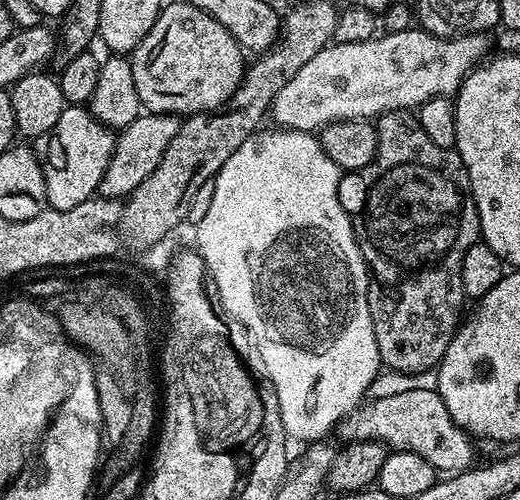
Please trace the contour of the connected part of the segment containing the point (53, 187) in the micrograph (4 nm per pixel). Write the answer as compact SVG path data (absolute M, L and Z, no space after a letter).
M65 105L62 116L58 116L58 124L54 124L48 134L34 142L34 151L44 177L47 205L51 209L78 208L78 204L94 197L110 164L116 139L117 135L112 127L101 124L87 105Z

